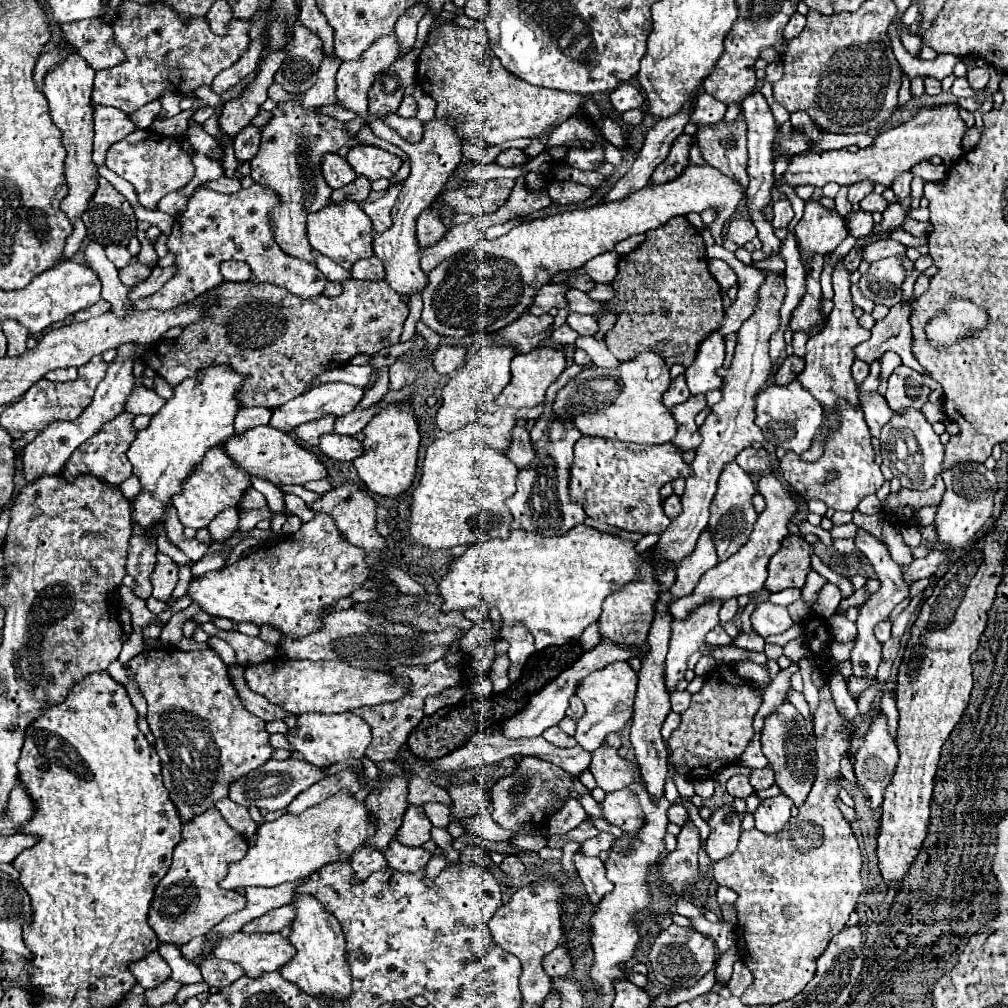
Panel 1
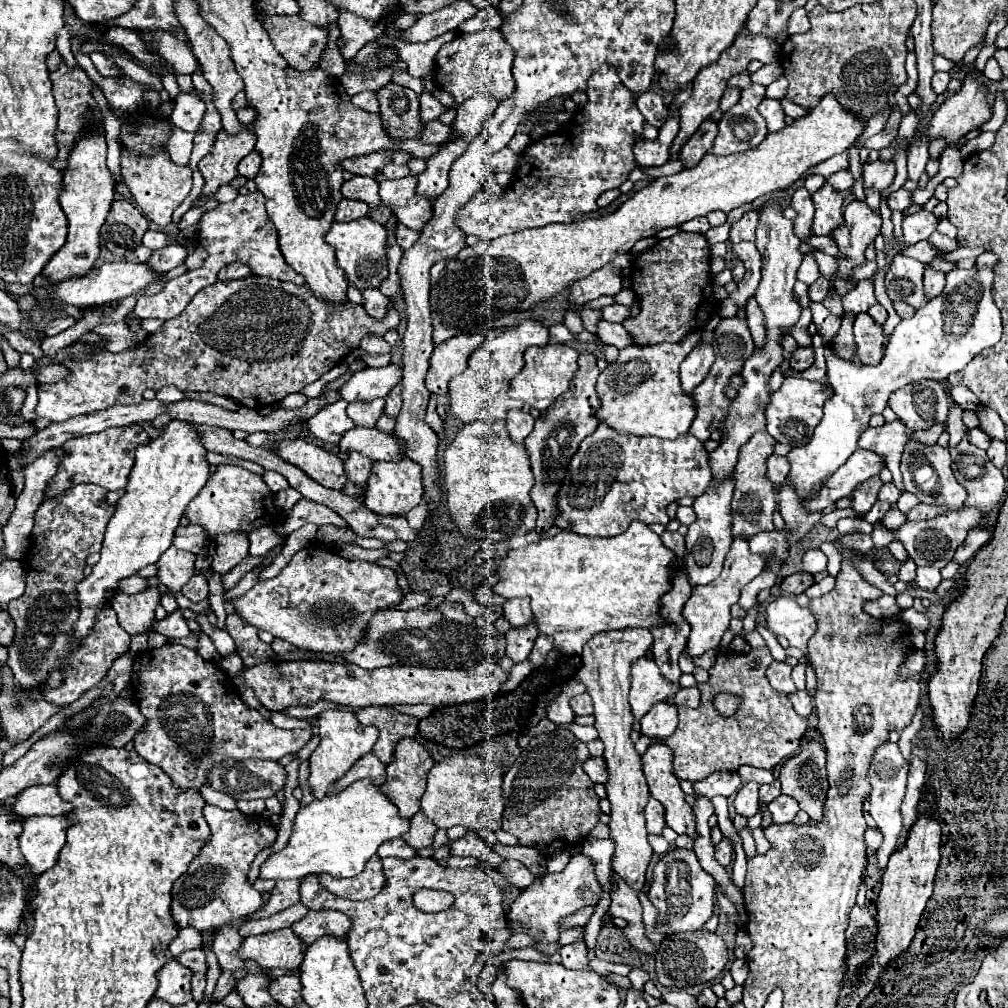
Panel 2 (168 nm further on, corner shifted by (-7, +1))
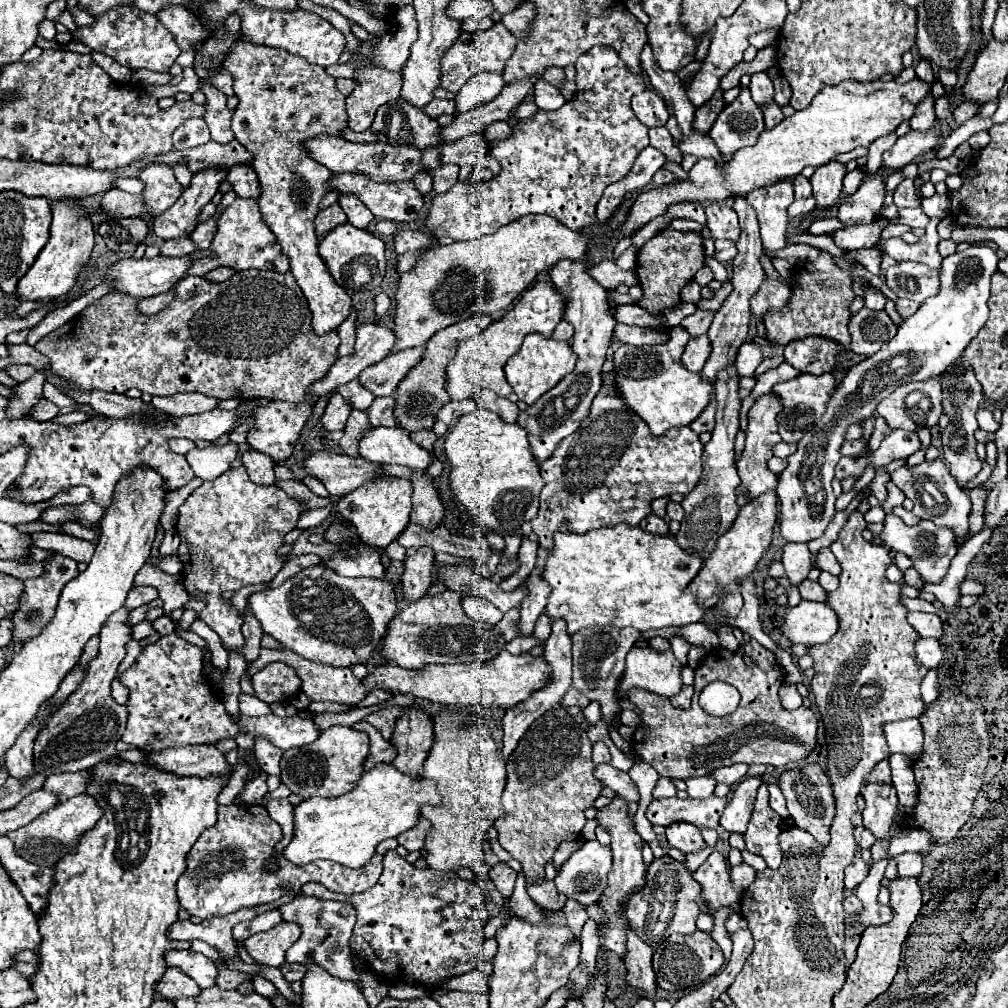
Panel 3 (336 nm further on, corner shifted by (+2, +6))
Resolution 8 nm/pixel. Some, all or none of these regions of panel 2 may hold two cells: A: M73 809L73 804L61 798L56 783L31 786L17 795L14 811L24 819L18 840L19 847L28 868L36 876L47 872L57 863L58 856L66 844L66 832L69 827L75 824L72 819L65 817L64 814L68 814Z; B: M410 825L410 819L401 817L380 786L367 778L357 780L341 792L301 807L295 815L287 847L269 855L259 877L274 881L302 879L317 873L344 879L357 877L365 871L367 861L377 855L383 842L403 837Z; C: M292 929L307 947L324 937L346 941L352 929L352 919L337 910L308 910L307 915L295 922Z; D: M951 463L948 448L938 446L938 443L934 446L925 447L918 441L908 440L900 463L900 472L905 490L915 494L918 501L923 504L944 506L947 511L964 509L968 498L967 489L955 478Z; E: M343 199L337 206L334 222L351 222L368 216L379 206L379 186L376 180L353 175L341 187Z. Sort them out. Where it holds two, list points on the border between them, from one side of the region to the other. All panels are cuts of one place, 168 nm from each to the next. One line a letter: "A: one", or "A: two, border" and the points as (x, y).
A: two, border (63, 815), (33, 815), (24, 819)
B: one
C: one
D: one
E: two, border (343, 199), (360, 200), (370, 210)

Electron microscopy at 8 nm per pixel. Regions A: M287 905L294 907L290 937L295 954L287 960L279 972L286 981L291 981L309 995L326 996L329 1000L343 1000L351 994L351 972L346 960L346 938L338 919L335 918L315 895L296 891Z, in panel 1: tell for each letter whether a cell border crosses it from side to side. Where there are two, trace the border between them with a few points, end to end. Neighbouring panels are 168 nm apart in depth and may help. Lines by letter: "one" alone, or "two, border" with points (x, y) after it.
A: one

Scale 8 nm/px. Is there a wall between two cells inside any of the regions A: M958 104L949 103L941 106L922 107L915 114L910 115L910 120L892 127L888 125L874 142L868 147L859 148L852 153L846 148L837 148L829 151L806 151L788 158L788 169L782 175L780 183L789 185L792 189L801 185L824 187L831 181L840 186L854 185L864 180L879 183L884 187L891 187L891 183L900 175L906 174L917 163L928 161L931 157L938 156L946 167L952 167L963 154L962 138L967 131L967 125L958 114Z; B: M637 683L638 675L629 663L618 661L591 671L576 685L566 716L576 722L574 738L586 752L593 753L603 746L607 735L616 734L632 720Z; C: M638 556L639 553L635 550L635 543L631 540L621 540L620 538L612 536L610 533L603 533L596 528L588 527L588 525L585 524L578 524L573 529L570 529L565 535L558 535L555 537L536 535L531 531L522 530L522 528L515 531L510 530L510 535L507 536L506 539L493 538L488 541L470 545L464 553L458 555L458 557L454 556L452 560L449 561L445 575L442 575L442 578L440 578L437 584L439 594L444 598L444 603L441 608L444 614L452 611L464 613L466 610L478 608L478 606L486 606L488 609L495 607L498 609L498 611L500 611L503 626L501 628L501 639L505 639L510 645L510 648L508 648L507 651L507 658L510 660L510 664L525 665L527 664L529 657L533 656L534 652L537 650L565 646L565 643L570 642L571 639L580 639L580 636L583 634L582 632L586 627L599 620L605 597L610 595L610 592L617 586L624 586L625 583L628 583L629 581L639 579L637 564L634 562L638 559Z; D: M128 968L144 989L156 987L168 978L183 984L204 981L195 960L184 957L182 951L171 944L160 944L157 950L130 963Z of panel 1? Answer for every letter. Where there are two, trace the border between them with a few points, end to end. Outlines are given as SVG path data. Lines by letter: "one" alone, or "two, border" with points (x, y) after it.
A: one
B: two, border (575, 696), (584, 705), (584, 712), (577, 722)
C: two, border (503, 627), (524, 625), (534, 637), (534, 646), (537, 649)
D: two, border (157, 950), (168, 964), (170, 977)

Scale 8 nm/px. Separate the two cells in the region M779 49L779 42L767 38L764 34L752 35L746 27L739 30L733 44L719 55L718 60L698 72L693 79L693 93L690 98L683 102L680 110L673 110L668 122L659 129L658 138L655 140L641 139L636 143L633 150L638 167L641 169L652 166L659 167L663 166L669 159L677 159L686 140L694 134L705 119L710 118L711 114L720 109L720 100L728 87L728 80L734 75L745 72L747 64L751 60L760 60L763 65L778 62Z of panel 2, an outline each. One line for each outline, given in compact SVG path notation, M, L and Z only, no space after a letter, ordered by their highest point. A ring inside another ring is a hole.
M746 27L739 30L733 44L719 55L718 60L712 62L709 66L705 66L693 79L693 93L686 102L683 102L683 106L680 109L680 130L676 136L676 141L673 142L670 159L677 159L686 140L694 134L705 119L710 118L711 114L720 109L720 100L728 87L728 80L734 75L745 72L747 64L751 60L760 60L763 65L771 65L774 62L778 62L779 49L779 42L767 38L764 34L752 35L752 33L747 31Z
M673 110L668 122L659 129L658 138L641 139L636 143L633 150L639 168L663 166L670 159L673 142L680 130L680 116L680 110Z

